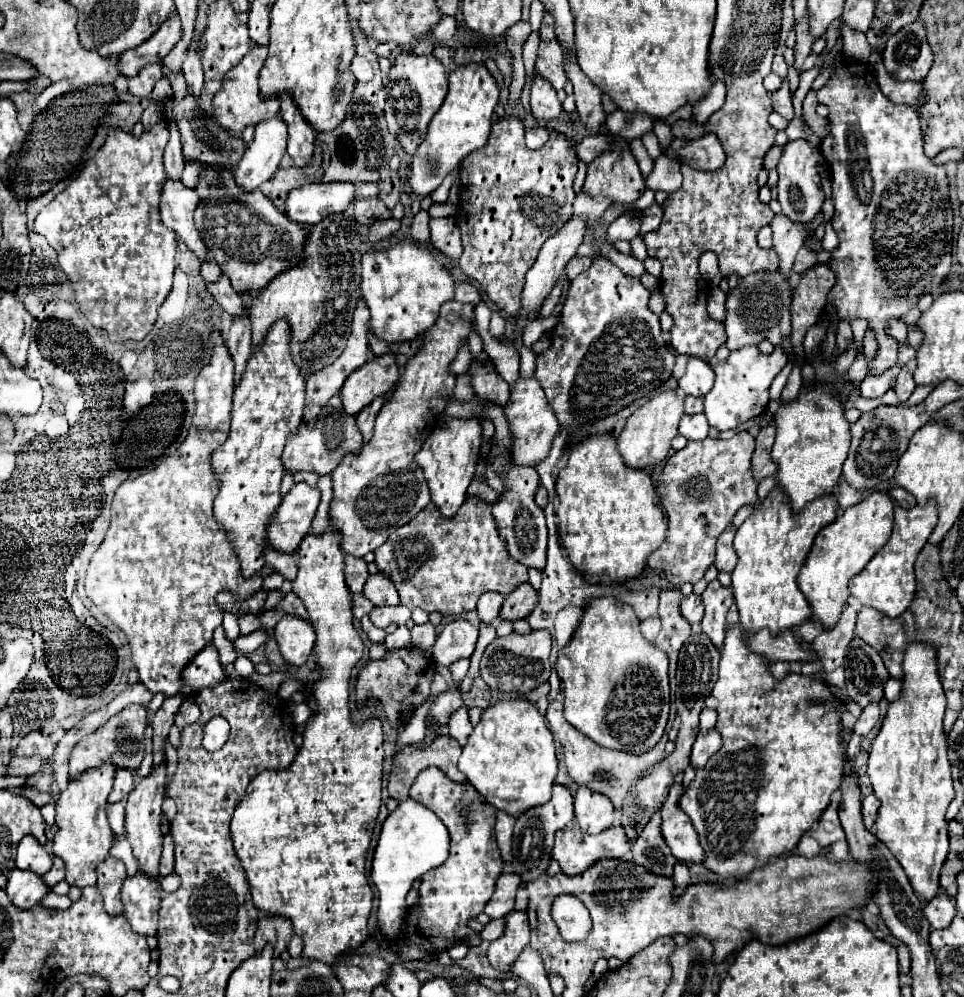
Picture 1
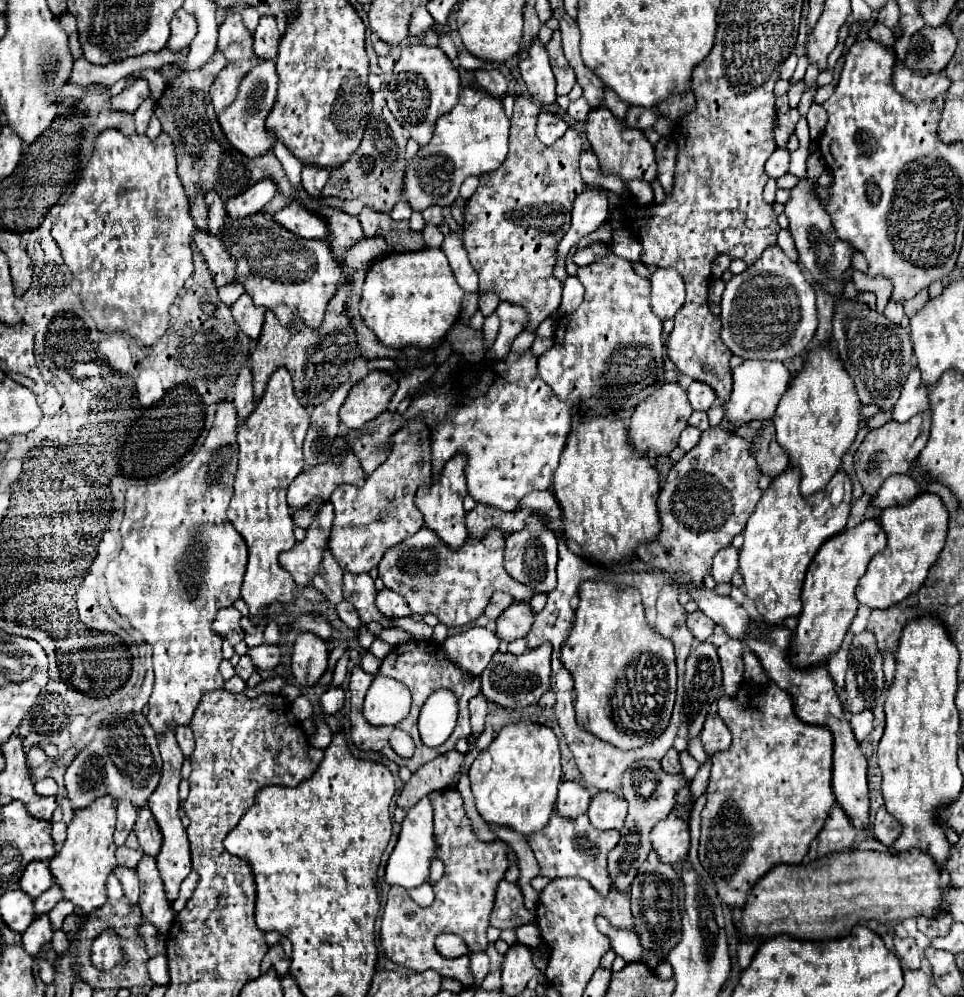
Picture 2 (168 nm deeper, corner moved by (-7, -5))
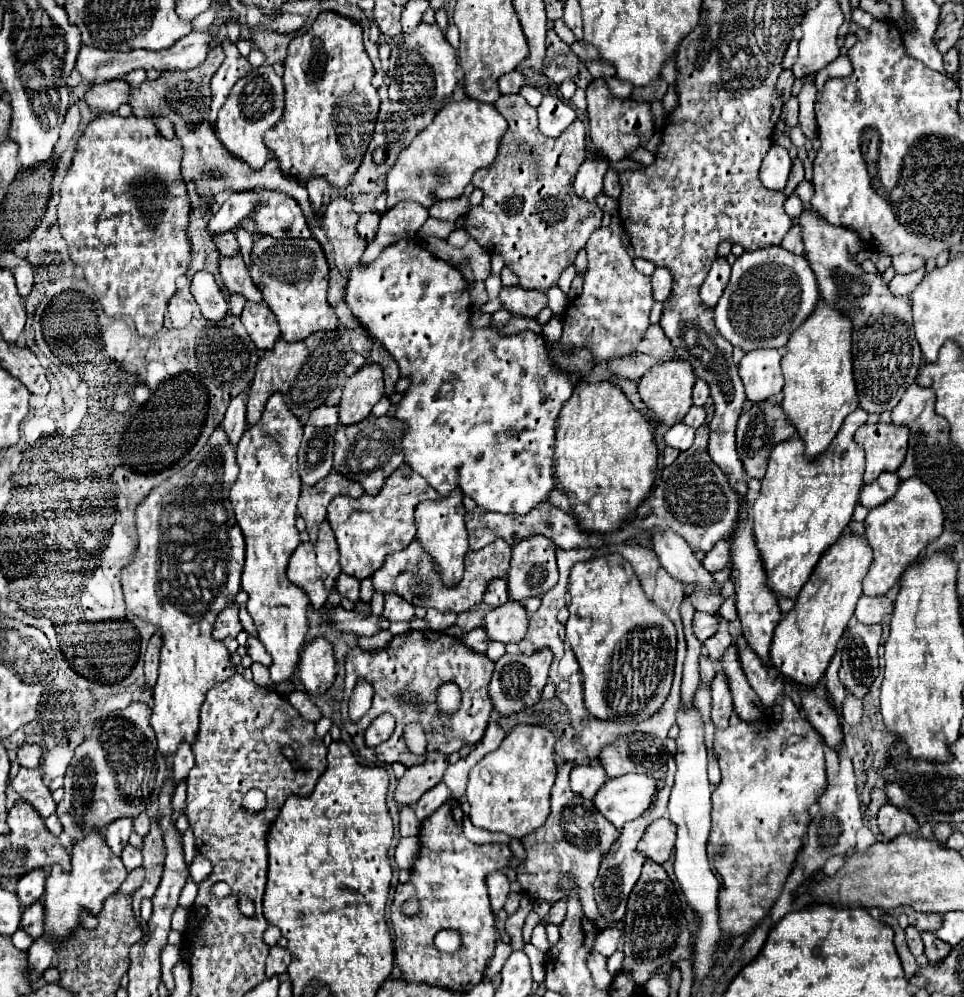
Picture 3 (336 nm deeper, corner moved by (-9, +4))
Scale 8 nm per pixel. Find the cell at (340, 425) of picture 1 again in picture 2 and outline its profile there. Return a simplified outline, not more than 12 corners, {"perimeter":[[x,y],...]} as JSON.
{"perimeter":[[345,437],[327,463],[295,477],[287,491],[293,511],[327,503],[337,485],[365,483]]}

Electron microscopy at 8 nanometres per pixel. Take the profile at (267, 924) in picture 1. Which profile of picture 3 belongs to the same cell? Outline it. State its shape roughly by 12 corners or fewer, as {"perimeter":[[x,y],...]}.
{"perimeter":[[271,946],[267,956],[267,976],[283,974],[291,962],[291,952]]}

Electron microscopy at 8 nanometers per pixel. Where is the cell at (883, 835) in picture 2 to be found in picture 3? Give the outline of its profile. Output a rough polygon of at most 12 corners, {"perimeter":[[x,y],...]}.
{"perimeter":[[891,802],[877,824],[887,840],[919,830],[917,820]]}

